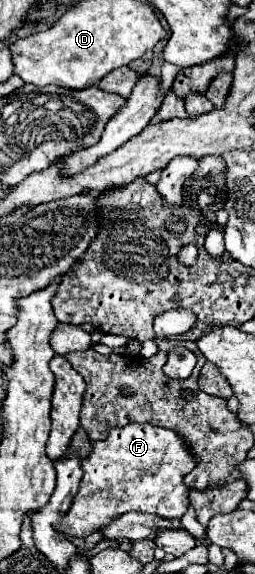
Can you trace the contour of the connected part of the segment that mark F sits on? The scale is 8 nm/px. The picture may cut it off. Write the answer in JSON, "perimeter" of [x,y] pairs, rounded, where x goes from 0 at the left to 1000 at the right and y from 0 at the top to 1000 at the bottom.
{"perimeter":[[[502,739],[486,746],[439,746],[416,767],[353,774],[353,794],[314,798],[329,819],[314,854],[290,864],[275,889],[220,916],[227,927],[329,937],[400,913],[424,913],[447,899],[494,892],[604,895],[651,906],[714,902],[729,895],[745,878],[722,826],[769,812],[769,801],[690,753],[588,739]]]}

